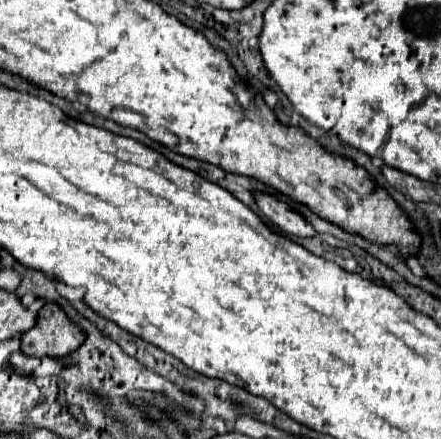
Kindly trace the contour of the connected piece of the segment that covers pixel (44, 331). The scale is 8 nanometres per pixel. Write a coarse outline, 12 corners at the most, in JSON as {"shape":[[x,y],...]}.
{"shape":[[46,302],[20,336],[30,358],[64,358],[84,332]]}

